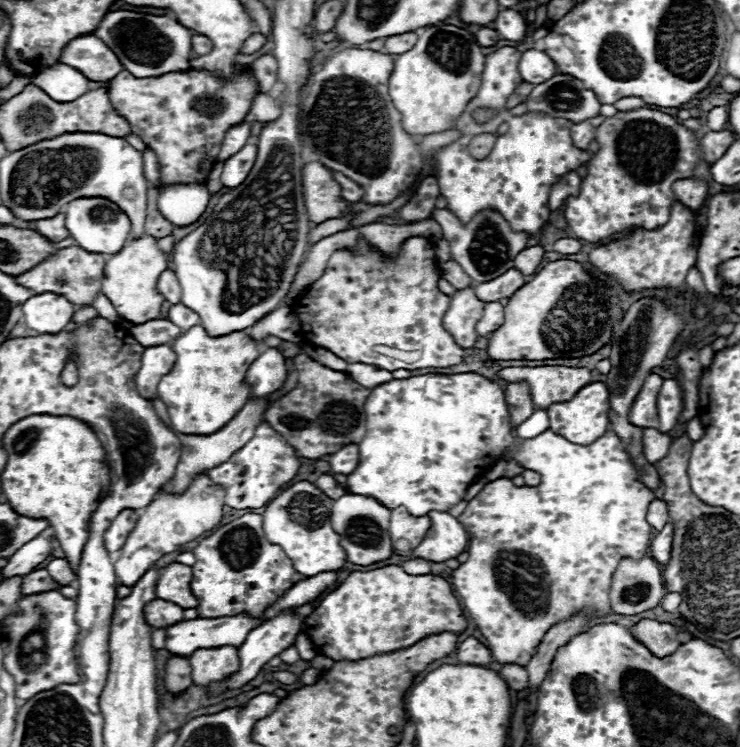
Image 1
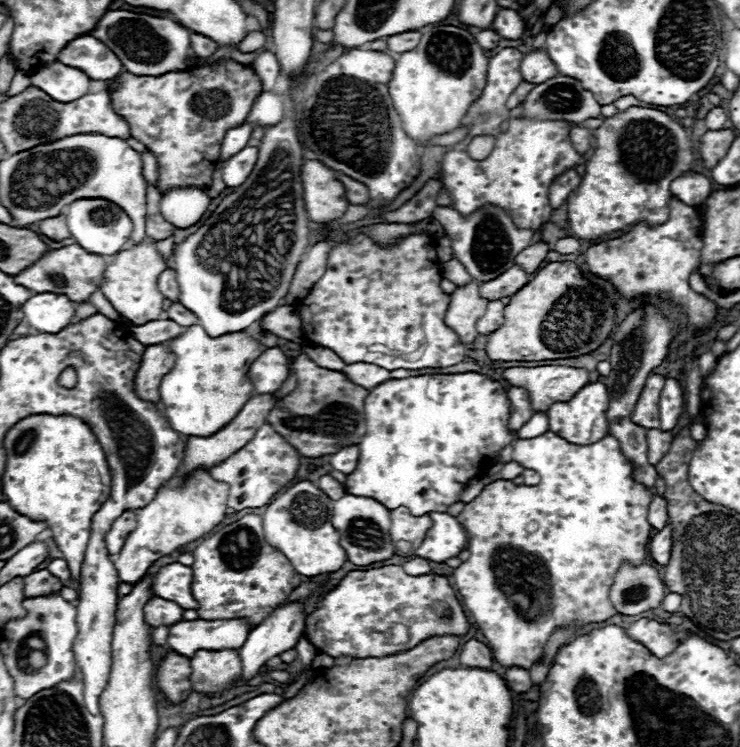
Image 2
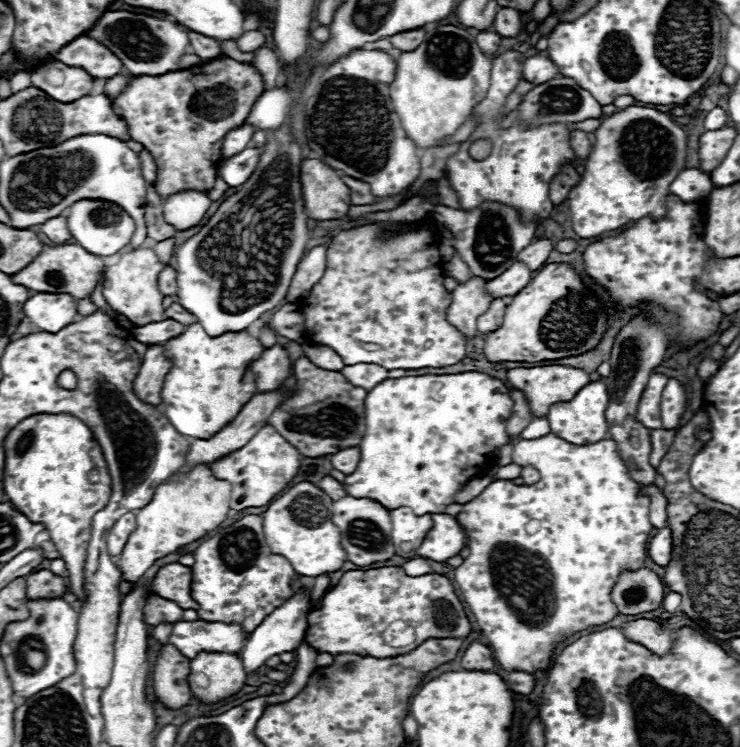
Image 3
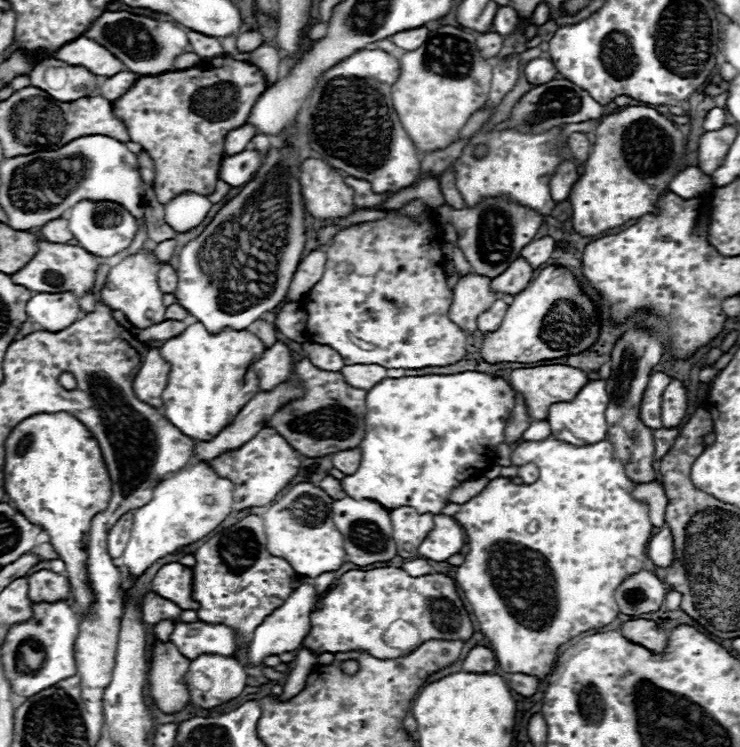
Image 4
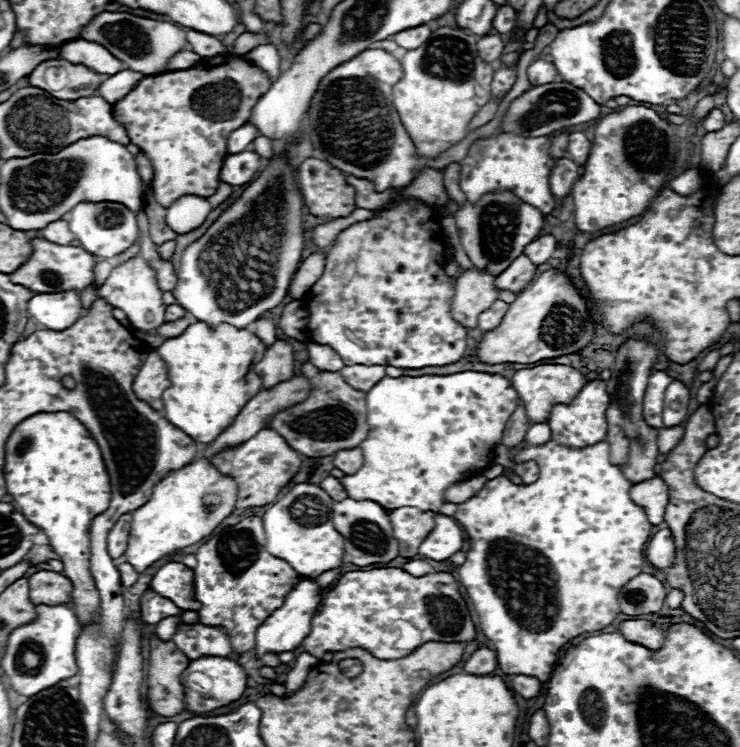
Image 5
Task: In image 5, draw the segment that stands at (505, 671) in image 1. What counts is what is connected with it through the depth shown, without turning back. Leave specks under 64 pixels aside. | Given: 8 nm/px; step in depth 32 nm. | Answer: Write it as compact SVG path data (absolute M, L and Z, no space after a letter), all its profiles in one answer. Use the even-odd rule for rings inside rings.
M516 674L516 676L510 676L510 688L524 698L532 698L540 692L540 680L534 676Z

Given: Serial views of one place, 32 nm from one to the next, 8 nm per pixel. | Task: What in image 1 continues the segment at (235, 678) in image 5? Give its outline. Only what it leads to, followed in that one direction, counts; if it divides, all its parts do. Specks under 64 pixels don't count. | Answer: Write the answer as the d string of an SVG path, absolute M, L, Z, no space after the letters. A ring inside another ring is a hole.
M200 648L188 660L192 666L192 680L200 686L206 686L208 682L226 678L228 674L238 670L238 648Z

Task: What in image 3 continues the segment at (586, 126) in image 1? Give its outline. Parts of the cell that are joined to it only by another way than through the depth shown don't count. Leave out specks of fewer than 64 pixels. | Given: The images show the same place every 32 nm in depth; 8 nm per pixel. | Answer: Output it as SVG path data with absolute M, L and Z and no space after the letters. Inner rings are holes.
M572 130L570 132L570 142L572 142L572 150L576 150L576 154L580 158L586 158L590 154L590 140L588 140L588 132L584 130Z

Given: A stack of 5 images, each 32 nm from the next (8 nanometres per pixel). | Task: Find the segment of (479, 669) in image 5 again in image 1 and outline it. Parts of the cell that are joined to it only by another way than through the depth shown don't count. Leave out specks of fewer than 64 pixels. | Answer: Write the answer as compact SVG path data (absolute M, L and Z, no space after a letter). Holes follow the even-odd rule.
M472 636L466 638L464 642L460 642L458 648L456 648L456 652L458 652L458 660L464 662L464 664L488 666L490 660L492 660L490 650L482 642L478 642L476 638L472 638Z

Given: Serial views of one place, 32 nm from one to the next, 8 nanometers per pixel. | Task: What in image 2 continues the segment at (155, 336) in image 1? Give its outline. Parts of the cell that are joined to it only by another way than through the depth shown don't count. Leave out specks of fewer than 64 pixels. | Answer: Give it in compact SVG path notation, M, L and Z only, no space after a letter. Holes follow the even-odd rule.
M152 320L142 326L132 326L132 336L144 344L144 346L154 346L154 344L166 344L180 336L184 332L182 326L176 326L172 320Z

